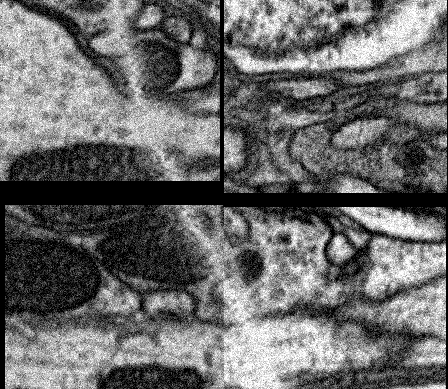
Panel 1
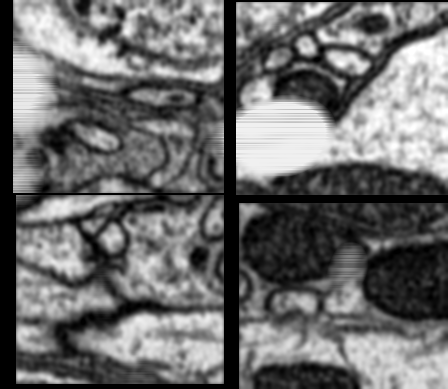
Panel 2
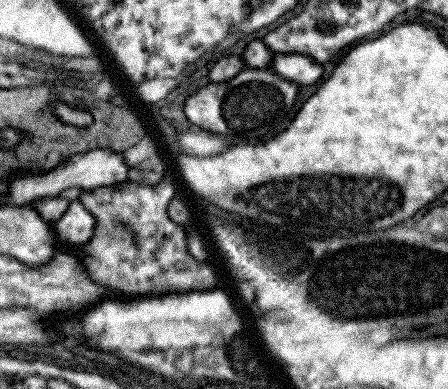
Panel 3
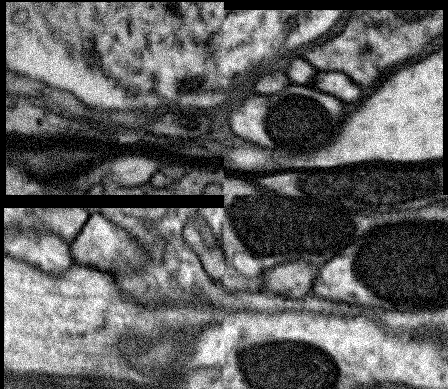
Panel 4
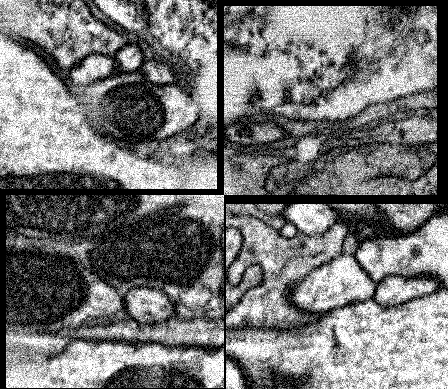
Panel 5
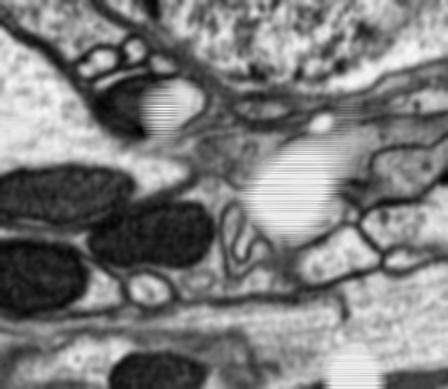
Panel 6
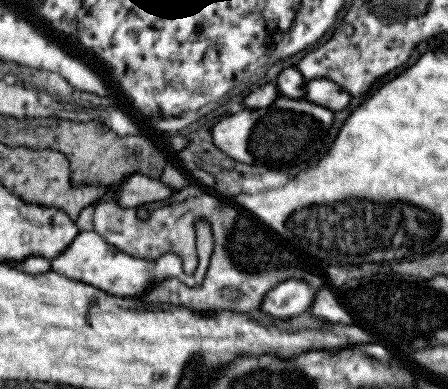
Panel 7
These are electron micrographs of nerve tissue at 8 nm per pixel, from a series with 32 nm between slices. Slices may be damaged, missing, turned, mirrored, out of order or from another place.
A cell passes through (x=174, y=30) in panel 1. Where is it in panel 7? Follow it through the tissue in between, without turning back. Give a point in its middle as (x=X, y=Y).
(x=263, y=96)

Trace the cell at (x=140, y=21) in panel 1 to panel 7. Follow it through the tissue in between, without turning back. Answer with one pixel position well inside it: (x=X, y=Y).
(x=290, y=84)

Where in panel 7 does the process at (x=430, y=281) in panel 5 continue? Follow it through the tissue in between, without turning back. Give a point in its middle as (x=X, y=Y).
(x=37, y=265)

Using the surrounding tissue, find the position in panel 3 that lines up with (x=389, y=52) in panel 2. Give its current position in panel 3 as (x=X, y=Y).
(x=338, y=56)

